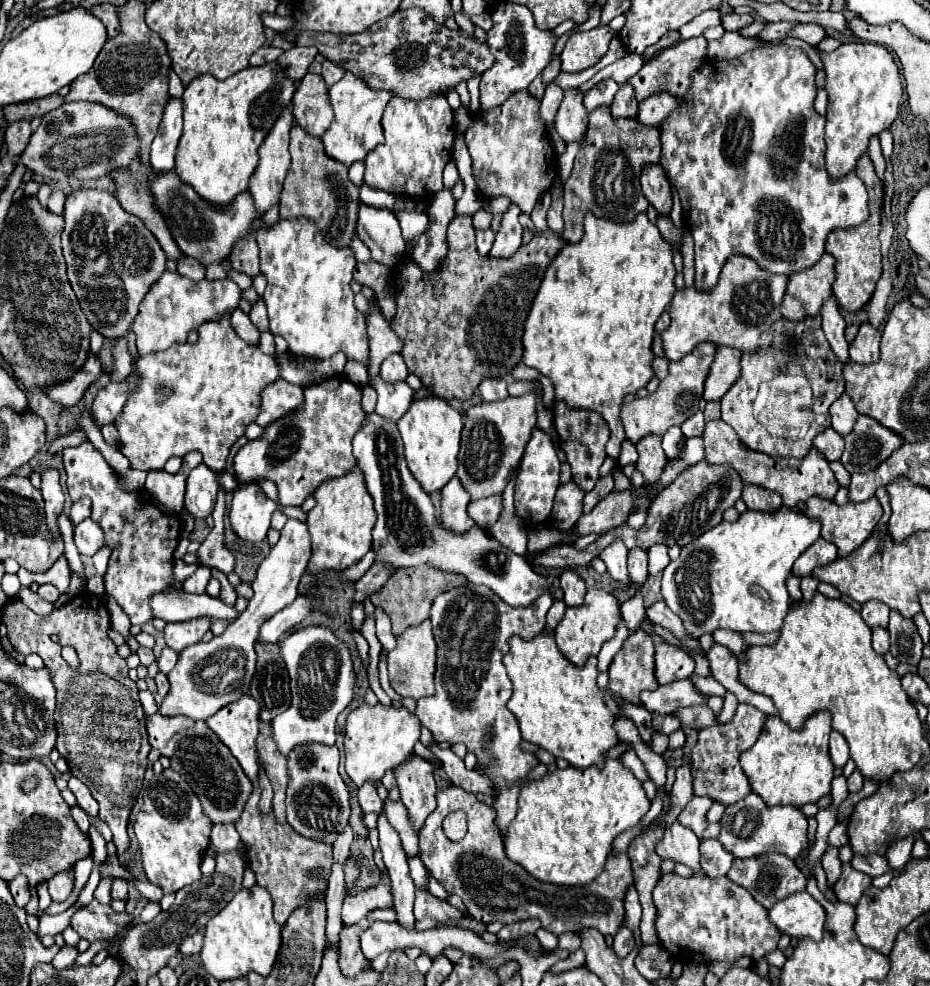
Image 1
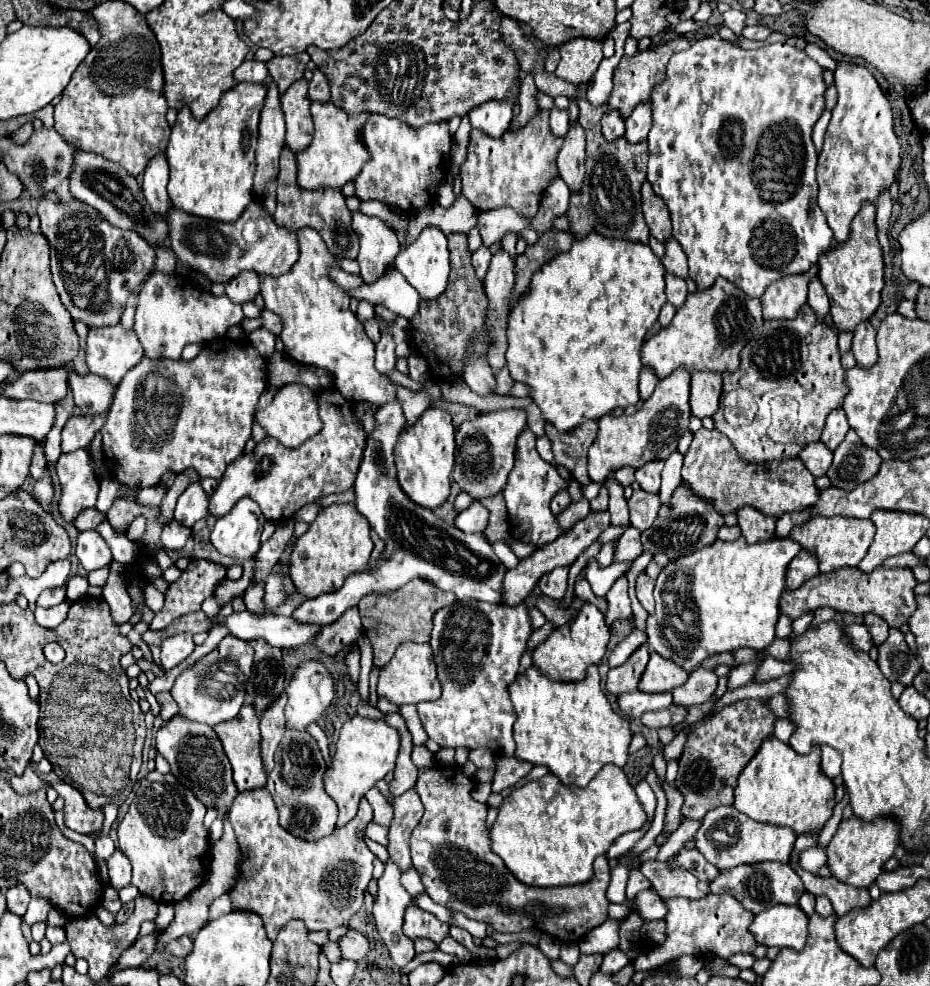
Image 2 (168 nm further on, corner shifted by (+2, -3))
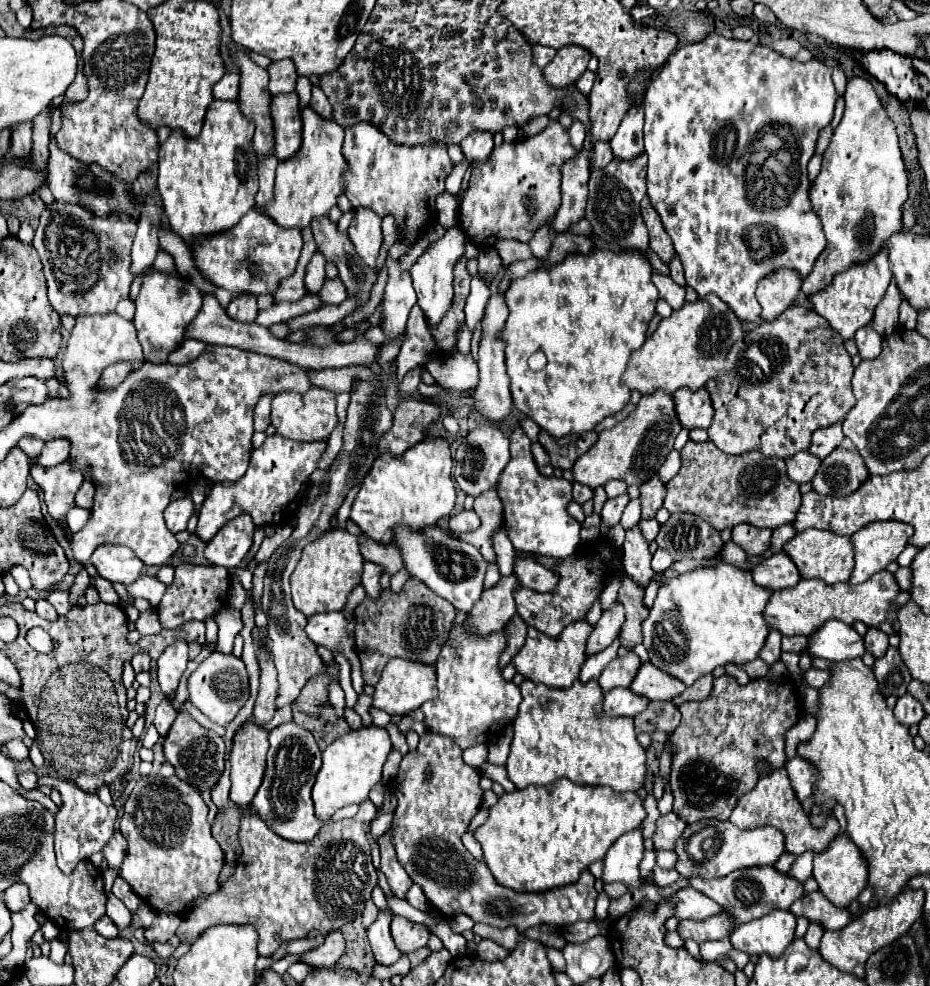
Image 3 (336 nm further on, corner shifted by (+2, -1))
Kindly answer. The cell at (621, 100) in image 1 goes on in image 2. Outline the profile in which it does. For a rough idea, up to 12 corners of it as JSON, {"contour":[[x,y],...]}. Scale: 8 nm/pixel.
{"contour":[[608,111],[602,117],[602,135],[618,139],[624,135],[620,111]]}

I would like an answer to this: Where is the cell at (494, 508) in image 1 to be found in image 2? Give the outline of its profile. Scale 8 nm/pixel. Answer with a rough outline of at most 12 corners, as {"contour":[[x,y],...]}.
{"contour":[[480,501],[456,517],[464,533],[482,533],[490,511]]}

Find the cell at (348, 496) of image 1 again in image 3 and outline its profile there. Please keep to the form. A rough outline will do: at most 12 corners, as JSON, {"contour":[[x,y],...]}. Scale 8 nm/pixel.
{"contour":[[324,533],[290,577],[304,617],[342,611],[364,559],[354,535]]}

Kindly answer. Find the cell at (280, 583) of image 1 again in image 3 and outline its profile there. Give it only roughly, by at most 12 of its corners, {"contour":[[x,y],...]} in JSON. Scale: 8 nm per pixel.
{"contour":[[214,651],[188,679],[190,703],[228,725],[248,701],[242,659]]}

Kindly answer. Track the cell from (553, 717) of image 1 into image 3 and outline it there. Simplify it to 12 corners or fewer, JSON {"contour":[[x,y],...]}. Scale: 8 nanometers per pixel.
{"contour":[[524,679],[506,771],[516,789],[638,791],[628,717],[598,719],[596,681]]}

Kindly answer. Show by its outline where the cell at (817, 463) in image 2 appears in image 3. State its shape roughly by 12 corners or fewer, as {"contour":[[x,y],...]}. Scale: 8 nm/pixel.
{"contour":[[808,451],[786,459],[786,473],[798,485],[814,477],[820,459]]}

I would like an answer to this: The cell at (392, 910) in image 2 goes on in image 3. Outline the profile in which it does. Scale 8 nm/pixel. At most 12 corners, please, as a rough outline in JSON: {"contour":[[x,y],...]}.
{"contour":[[380,911],[368,927],[376,963],[392,965],[400,951],[392,943],[392,915]]}

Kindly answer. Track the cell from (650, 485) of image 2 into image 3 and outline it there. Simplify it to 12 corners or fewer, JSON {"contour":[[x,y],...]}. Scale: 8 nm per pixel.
{"contour":[[660,477],[640,485],[642,519],[654,519],[666,497]]}

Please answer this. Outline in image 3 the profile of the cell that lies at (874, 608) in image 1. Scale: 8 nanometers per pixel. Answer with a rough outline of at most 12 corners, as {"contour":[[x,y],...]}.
{"contour":[[870,627],[864,637],[866,651],[880,659],[888,651],[888,635]]}

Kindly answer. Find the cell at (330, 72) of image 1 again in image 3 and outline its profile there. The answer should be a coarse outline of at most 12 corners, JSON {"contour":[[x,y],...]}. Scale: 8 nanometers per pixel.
{"contour":[[312,89],[310,107],[326,119],[332,119],[332,107],[322,89]]}

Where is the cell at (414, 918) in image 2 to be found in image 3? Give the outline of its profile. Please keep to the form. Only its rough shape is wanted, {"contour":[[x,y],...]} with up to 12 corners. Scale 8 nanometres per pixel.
{"contour":[[394,915],[390,933],[404,955],[426,947],[430,931]]}

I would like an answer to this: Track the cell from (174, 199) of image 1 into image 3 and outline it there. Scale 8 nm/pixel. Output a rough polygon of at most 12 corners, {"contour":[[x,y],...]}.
{"contour":[[258,209],[192,247],[232,295],[276,293],[294,273],[300,229]]}

